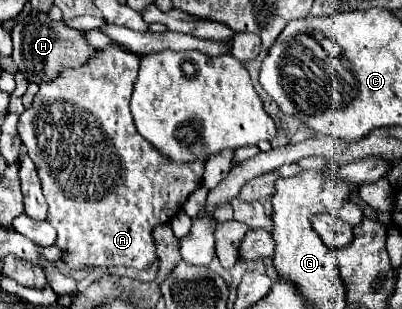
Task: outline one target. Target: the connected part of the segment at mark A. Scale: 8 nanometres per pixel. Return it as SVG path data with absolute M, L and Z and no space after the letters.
M117 45L97 49L83 67L63 69L55 79L41 83L33 105L19 117L17 131L27 155L37 167L43 195L49 203L47 221L57 229L57 245L67 251L65 263L73 269L149 267L157 259L151 237L153 227L167 223L173 215L177 215L187 197L203 181L203 159L195 159L195 163L167 163L167 159L163 159L163 155L159 155L159 151L155 151L155 147L151 147L151 143L135 131L129 99L137 71L137 55L127 53Z

